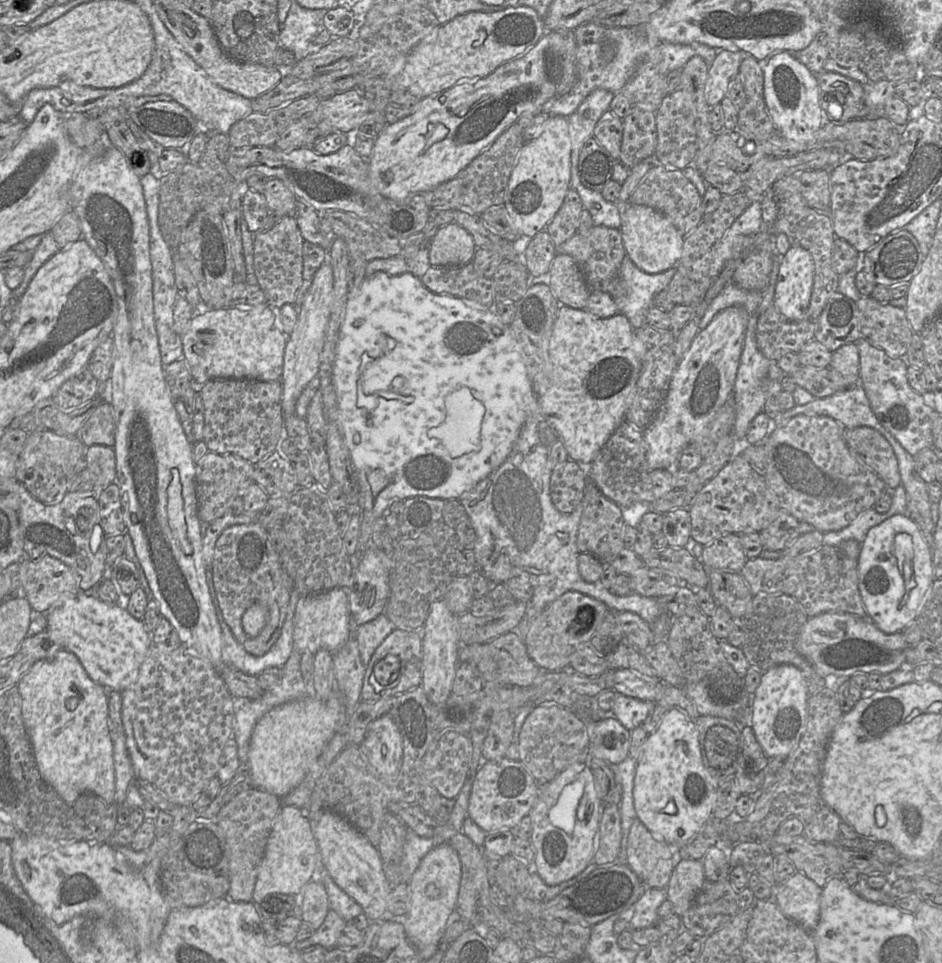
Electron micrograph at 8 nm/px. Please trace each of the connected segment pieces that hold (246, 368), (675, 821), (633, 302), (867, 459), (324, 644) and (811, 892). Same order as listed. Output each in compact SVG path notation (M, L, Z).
M264 303L195 314L182 338L183 356L194 384L201 386L212 379L280 381L288 336L280 328L276 309Z
M680 707L669 708L637 760L633 784L636 817L656 838L680 848L702 830L713 814L716 798L717 782L703 764L694 719Z
M627 256L623 259L619 273L613 279L612 295L617 303L619 313L625 315L635 329L647 325L646 315L649 308L654 306L654 297L668 288L677 270L678 268L675 266L660 273L649 274L639 269Z
M845 428L843 437L851 454L893 490L901 484L896 455L886 438L874 428Z
M333 588L314 595L300 596L293 620L293 649L314 654L320 649L337 652L349 637L351 614L346 589Z
M797 871L783 883L774 886L774 901L784 915L803 926L807 931L813 931L820 918L821 892L822 887L802 872Z

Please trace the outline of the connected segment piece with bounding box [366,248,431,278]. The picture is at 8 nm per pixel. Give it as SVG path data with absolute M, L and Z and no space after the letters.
M422 248L411 255L371 260L366 266L366 277L376 272L385 272L389 275L411 273L420 278L430 266L429 249Z

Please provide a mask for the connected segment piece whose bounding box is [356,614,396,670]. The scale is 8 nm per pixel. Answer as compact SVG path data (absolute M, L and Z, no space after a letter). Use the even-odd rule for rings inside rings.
M385 614L356 627L356 640L363 665L366 666L377 647L396 628Z

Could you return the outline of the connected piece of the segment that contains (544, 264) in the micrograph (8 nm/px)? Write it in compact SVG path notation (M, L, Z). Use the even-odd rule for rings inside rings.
M546 231L538 232L532 237L524 254L525 267L530 276L546 276L556 253L557 249Z

